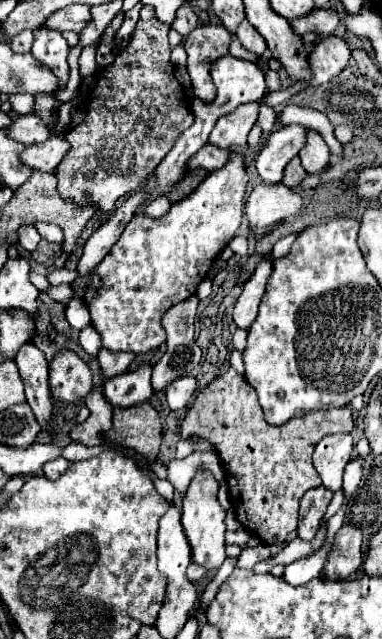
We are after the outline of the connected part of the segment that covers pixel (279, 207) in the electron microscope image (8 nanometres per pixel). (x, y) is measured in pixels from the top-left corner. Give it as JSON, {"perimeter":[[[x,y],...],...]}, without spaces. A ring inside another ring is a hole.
{"perimeter":[[[260,184],[246,202],[246,218],[254,228],[278,224],[302,208],[302,196],[280,184]]]}

